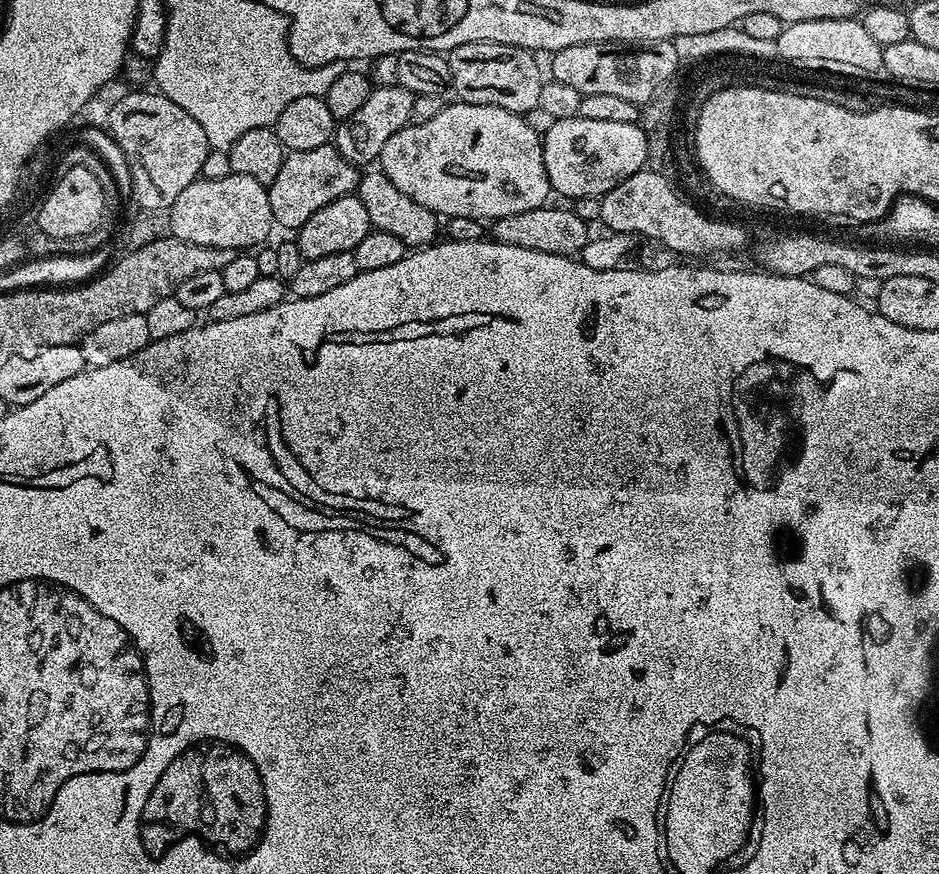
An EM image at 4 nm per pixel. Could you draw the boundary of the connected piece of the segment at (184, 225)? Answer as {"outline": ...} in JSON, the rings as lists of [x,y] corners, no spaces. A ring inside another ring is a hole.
{"outline":[[[237,172],[226,178],[195,180],[178,194],[167,215],[171,235],[198,246],[252,250],[263,245],[274,229],[267,187]]]}

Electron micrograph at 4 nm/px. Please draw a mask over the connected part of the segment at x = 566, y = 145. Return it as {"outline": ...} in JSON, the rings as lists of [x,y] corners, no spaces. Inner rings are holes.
{"outline":[[[560,119],[542,136],[543,162],[553,191],[570,200],[603,196],[620,181],[641,171],[648,158],[645,132],[635,123]]]}

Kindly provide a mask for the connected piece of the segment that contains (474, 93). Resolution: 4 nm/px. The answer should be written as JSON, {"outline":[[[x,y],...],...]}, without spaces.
{"outline":[[[470,42],[447,53],[450,88],[457,92],[466,104],[498,106],[502,110],[525,114],[538,107],[538,98],[546,76],[540,73],[540,64],[527,48],[495,44],[494,42]]]}

